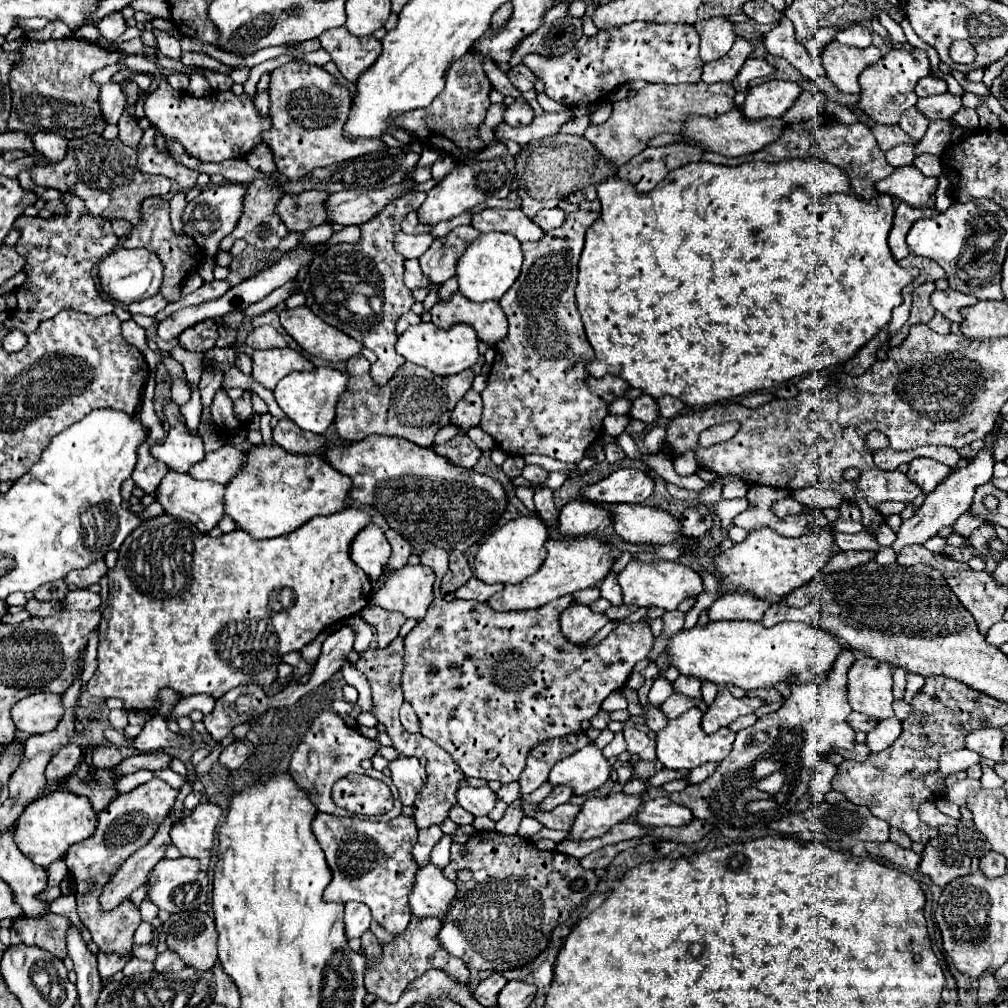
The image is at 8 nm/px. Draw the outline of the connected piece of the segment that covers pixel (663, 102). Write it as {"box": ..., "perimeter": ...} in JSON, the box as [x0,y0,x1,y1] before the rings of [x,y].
{"box":[585,80,735,166],"perimeter":[[[699,80],[693,86],[691,84],[689,86],[687,84],[679,84],[679,86],[647,84],[633,98],[629,96],[625,100],[615,102],[611,118],[603,124],[591,124],[585,136],[603,152],[603,156],[607,156],[607,160],[615,160],[615,164],[621,166],[629,162],[633,156],[637,156],[643,150],[643,144],[651,136],[663,134],[663,132],[671,132],[671,134],[683,132],[683,122],[689,118],[689,114],[717,118],[727,110],[733,110],[735,108],[733,96],[735,96],[735,88],[733,84],[727,84],[727,82],[705,84]]]}

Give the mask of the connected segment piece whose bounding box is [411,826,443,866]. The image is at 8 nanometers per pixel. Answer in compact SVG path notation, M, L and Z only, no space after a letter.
M439 826L427 828L427 832L419 832L419 840L411 850L411 856L417 862L417 866L427 866L429 864L429 854L431 854L433 846L441 840L441 836L443 836L443 832L441 832Z

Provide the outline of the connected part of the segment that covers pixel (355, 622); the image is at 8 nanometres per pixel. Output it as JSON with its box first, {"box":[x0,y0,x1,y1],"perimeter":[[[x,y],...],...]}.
{"box":[349,618,373,652],"perimeter":[[[351,618],[349,624],[355,628],[355,650],[357,652],[365,652],[369,642],[373,640],[373,632],[369,626],[365,626],[359,618]]]}

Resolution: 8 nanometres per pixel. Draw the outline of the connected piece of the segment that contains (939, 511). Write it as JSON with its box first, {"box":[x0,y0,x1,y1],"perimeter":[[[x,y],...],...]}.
{"box":[893,414,1003,550],"perimeter":[[[999,414],[999,416],[995,418],[995,426],[993,426],[993,432],[991,432],[993,442],[991,442],[987,448],[983,448],[981,452],[977,452],[975,458],[973,458],[965,468],[953,470],[953,474],[951,474],[943,484],[939,484],[931,494],[927,494],[925,502],[923,502],[921,508],[915,512],[915,516],[913,516],[911,520],[905,520],[905,522],[901,524],[901,530],[897,532],[897,540],[893,542],[893,548],[895,548],[895,550],[901,550],[901,548],[905,548],[905,546],[909,546],[909,544],[925,544],[925,542],[927,542],[931,536],[935,536],[943,526],[955,524],[955,520],[957,520],[965,510],[969,510],[969,506],[971,506],[971,502],[973,502],[975,488],[981,486],[981,484],[987,484],[987,482],[991,480],[991,476],[993,476],[993,466],[995,466],[993,444],[995,444],[995,440],[997,440],[997,434],[999,434],[999,430],[1001,430],[1001,424],[1003,424],[1003,416]]]}

